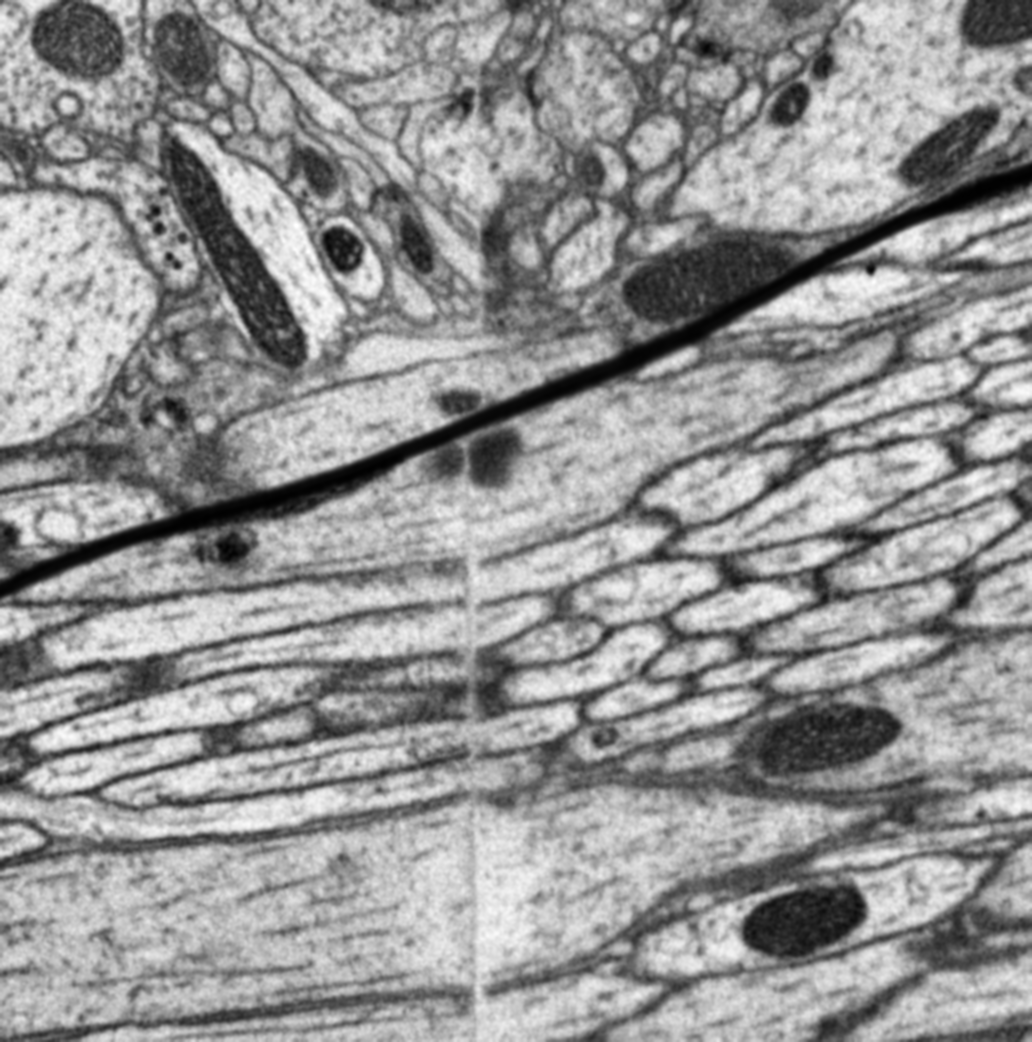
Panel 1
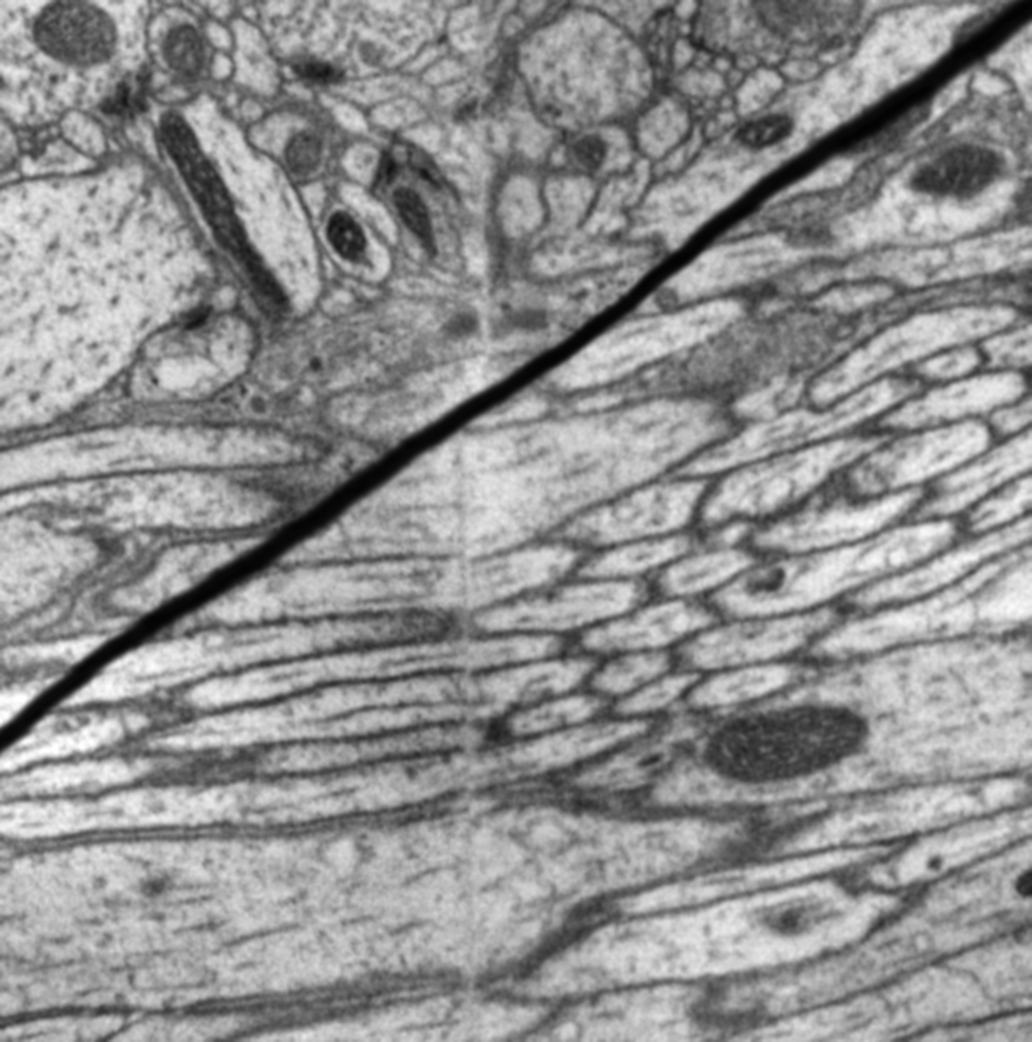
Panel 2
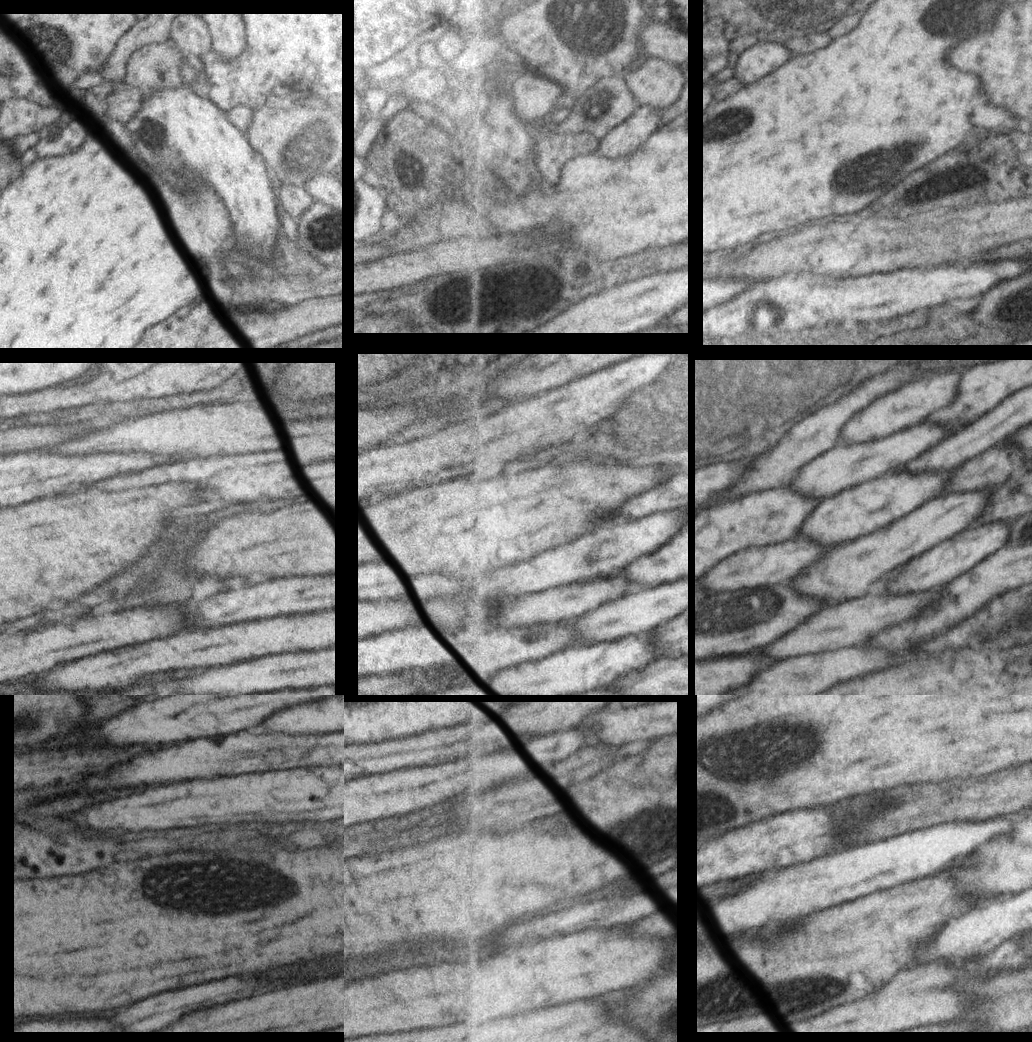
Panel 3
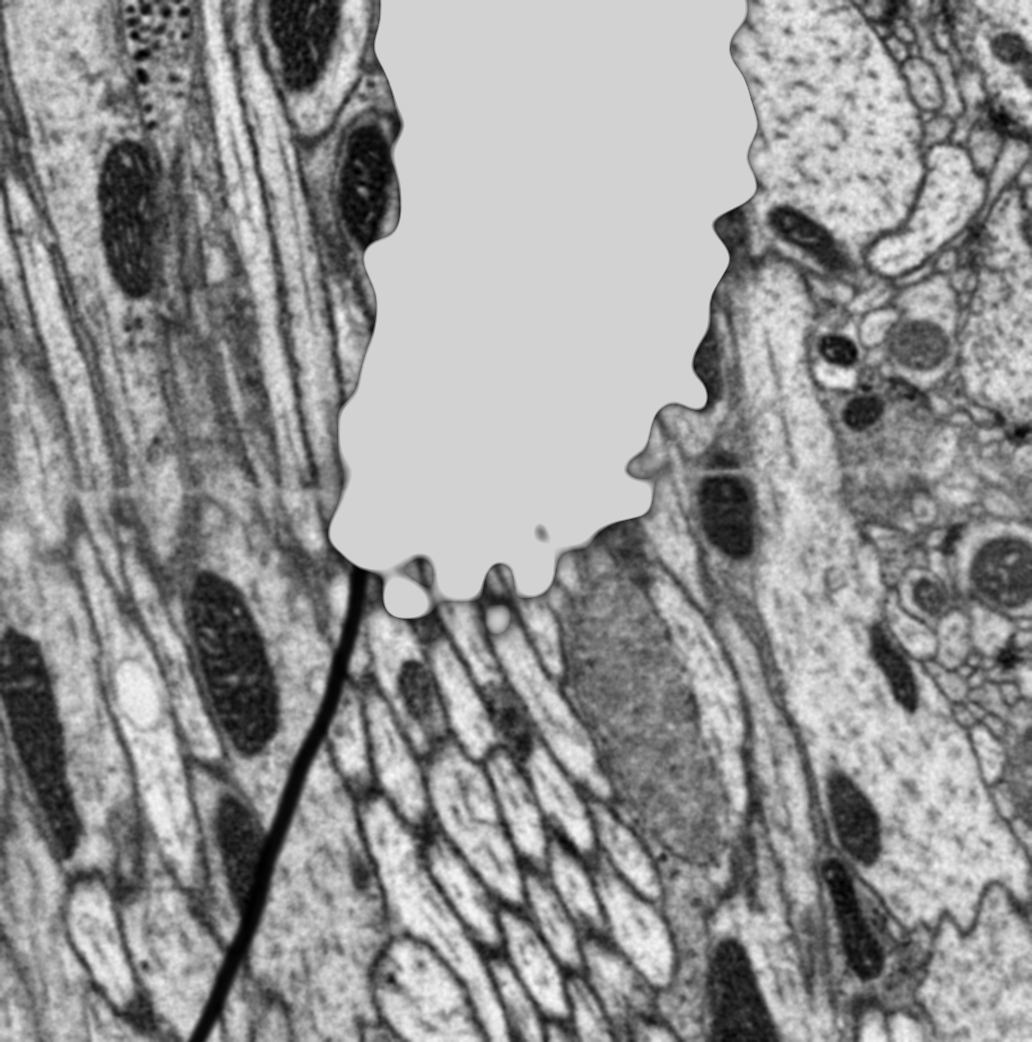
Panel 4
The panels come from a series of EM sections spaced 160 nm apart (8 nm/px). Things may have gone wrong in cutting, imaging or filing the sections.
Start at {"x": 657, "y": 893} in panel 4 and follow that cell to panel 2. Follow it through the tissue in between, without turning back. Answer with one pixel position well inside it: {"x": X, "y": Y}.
{"x": 953, "y": 364}

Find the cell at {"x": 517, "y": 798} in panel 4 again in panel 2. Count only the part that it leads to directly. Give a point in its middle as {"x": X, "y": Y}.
{"x": 914, "y": 459}

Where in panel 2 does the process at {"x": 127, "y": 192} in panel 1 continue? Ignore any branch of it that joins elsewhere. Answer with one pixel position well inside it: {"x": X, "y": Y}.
{"x": 55, "y": 158}

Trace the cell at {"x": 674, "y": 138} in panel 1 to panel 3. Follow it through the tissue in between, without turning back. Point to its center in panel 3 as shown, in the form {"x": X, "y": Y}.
{"x": 659, "y": 83}

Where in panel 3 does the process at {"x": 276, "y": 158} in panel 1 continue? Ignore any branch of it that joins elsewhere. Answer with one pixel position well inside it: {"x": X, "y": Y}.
{"x": 297, "y": 143}

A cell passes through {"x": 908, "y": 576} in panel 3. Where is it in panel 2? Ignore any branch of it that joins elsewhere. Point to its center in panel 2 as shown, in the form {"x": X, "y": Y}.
{"x": 1019, "y": 498}

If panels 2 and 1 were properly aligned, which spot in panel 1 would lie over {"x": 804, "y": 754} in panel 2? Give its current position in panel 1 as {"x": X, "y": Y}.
{"x": 806, "y": 755}

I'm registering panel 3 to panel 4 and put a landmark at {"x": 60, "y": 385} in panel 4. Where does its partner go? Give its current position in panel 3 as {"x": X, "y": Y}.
{"x": 360, "y": 983}

